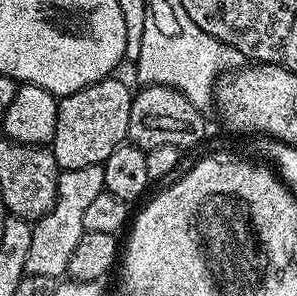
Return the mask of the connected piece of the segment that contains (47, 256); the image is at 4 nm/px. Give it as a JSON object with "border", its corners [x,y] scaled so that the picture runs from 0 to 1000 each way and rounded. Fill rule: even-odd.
{"border":[[[340,554],[279,568],[226,568],[199,578],[189,682],[162,723],[148,723],[108,767],[108,831],[94,831],[88,916],[98,926],[148,926],[209,939],[222,932],[229,872],[256,845],[283,784],[283,706],[350,642],[350,574]]]}

